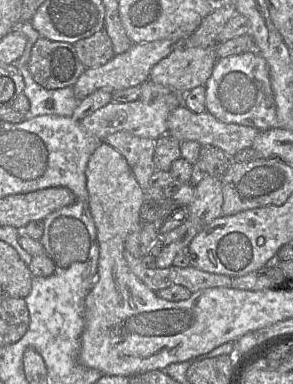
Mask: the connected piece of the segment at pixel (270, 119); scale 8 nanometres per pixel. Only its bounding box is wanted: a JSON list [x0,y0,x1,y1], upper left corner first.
[205,51,277,131]

